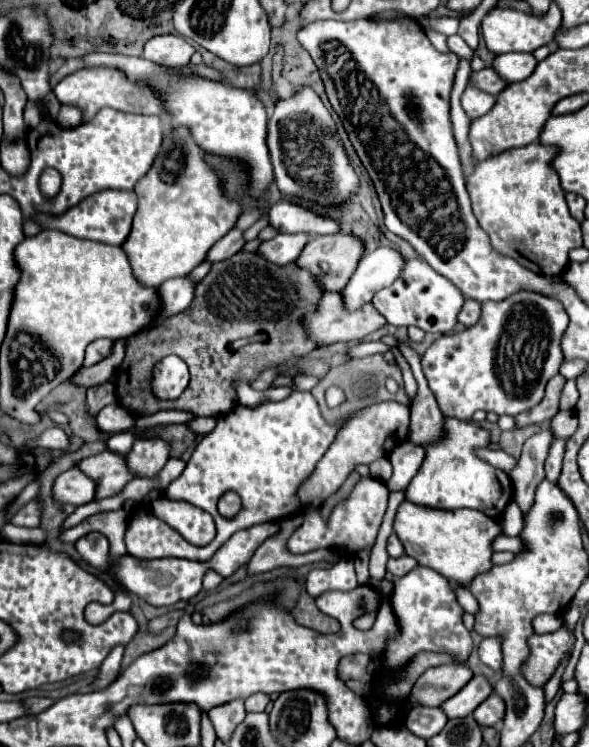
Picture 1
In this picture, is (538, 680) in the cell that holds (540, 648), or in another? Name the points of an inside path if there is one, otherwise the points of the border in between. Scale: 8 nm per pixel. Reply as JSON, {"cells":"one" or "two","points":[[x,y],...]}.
{"cells":"one","points":[[539,664]]}

